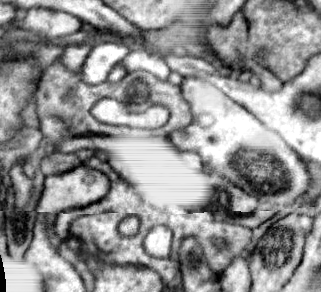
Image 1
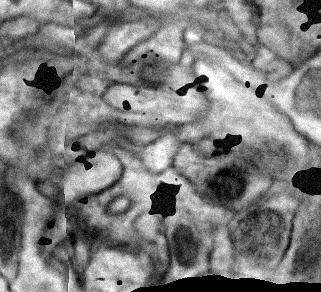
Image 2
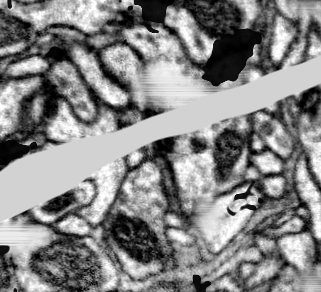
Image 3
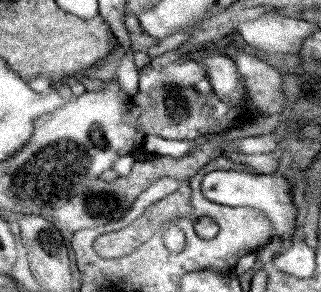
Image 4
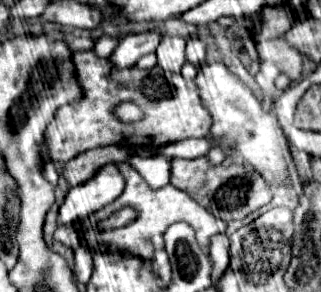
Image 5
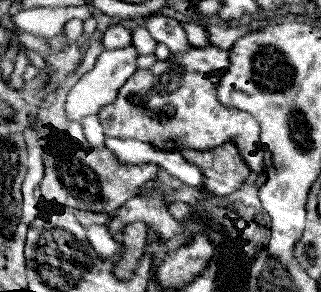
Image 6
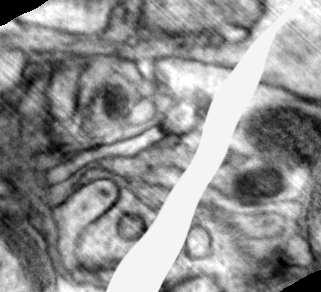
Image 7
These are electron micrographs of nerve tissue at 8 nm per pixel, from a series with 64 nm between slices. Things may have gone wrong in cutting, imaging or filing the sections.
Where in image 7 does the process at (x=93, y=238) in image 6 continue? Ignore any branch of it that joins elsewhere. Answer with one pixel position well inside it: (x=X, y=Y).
(x=300, y=252)

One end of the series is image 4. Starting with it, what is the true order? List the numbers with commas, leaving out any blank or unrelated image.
4, 7, 1, 2, 5, 3, 6

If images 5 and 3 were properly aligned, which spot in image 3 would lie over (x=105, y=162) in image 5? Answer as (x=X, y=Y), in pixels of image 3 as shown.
(x=132, y=81)

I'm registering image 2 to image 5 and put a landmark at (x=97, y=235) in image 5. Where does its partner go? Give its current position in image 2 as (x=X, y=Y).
(x=97, y=220)

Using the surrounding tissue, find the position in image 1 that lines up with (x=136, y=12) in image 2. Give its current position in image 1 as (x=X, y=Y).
(x=124, y=26)

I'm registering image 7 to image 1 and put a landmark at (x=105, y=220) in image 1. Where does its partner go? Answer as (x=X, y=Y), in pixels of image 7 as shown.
(x=106, y=228)

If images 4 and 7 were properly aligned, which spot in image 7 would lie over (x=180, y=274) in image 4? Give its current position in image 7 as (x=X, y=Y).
(x=206, y=276)

